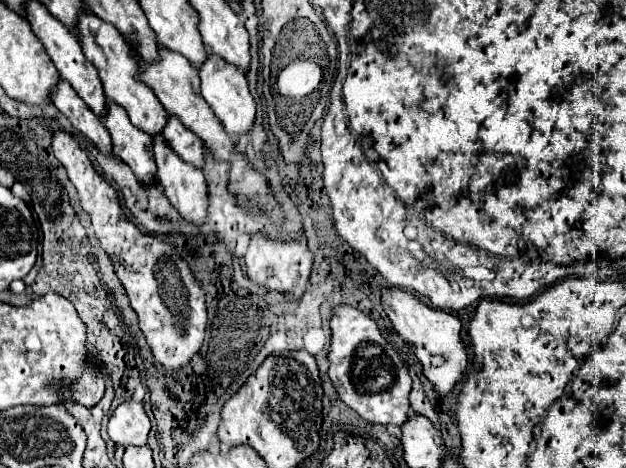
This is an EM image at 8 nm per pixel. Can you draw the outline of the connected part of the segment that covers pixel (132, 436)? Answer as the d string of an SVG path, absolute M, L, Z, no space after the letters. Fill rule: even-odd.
M125 401L121 403L107 425L109 437L119 445L145 445L147 435L151 429L151 421L139 401Z

